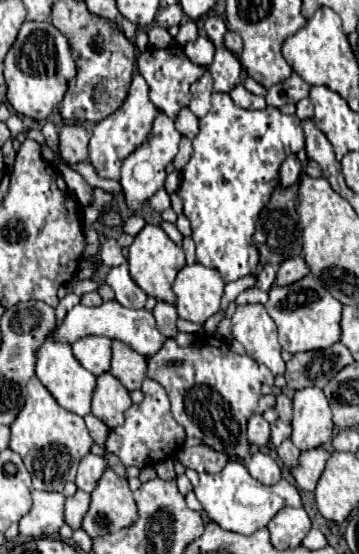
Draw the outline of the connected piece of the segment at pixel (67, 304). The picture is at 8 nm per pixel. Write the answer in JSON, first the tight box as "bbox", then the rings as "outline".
{"bbox":[56,292,80,326],"outline":[[[70,292],[70,294],[66,294],[60,302],[58,302],[58,306],[56,306],[56,326],[64,320],[64,316],[66,316],[66,312],[68,310],[72,310],[76,304],[80,302],[80,298],[74,294],[74,292]]]}

